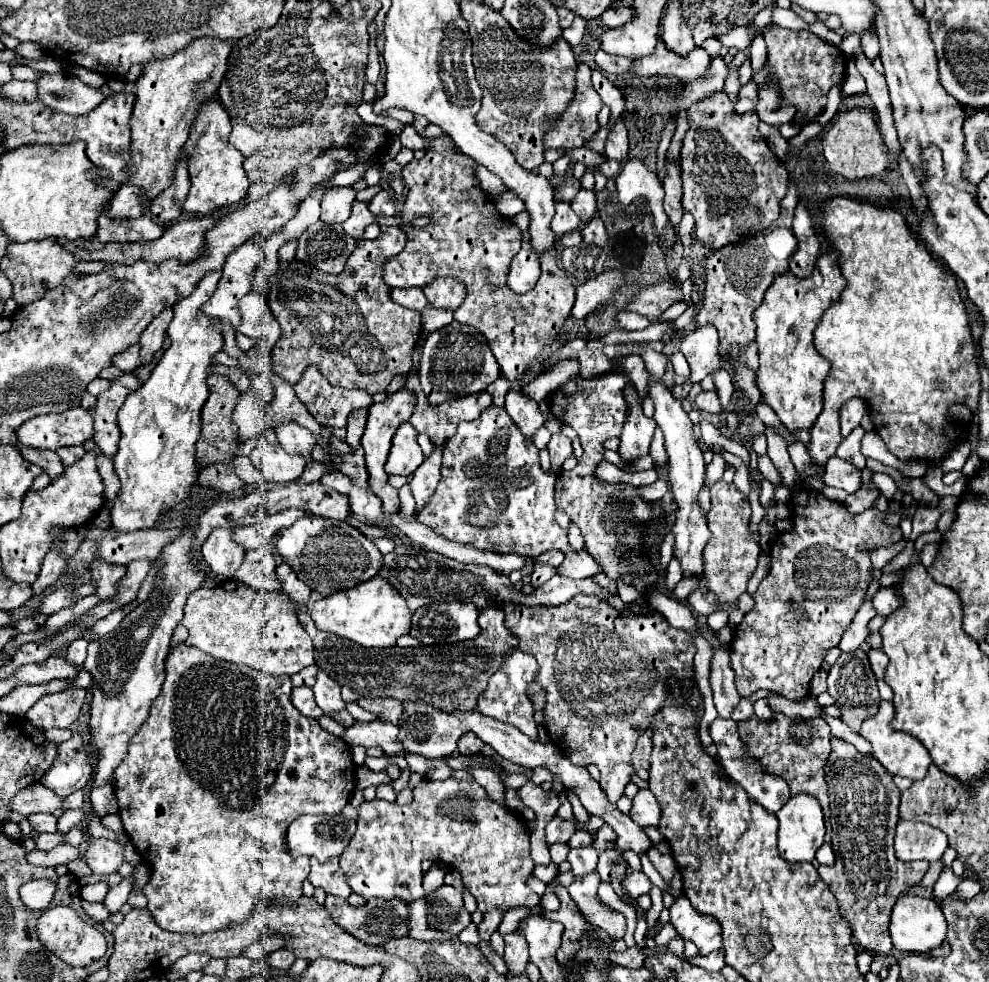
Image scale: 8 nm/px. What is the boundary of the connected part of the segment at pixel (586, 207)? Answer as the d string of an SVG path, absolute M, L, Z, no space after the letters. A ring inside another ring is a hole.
M580 189L571 201L571 207L582 221L588 221L596 213L596 195L592 191Z

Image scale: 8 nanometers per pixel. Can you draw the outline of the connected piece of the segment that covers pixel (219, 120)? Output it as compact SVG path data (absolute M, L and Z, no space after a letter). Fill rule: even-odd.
M212 99L200 105L196 119L190 125L190 137L184 143L184 151L188 153L188 173L190 173L190 193L184 201L184 211L210 215L214 209L236 205L246 197L246 189L250 181L242 169L244 155L228 143L230 131L232 131L230 117L218 101Z

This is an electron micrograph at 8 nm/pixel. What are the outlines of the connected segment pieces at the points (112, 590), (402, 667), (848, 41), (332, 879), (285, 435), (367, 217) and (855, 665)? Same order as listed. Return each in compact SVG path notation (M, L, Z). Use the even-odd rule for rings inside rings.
M92 561L90 573L98 585L96 593L98 593L100 601L106 601L116 595L116 583L120 581L120 577L124 577L126 567L124 565L108 565L106 561Z
M280 563L276 567L276 577L284 589L284 593L300 605L298 619L306 633L314 641L314 659L320 669L324 669L334 681L342 687L342 697L346 703L358 701L362 697L394 697L398 701L416 701L418 699L418 685L424 687L424 701L434 703L434 706L446 712L477 711L477 701L480 691L488 685L488 679L496 669L504 665L504 657L518 649L516 637L504 625L504 613L498 609L482 609L480 613L480 627L482 633L474 641L464 641L456 645L444 647L392 647L392 649L364 649L352 641L344 641L342 637L328 635L316 629L306 601L310 599L312 589L302 583L290 565Z
M855 33L844 37L839 47L839 49L847 56L853 56L859 48L861 48L861 37Z
M312 857L312 871L308 875L308 881L314 887L324 889L326 895L334 895L334 897L342 897L348 899L348 895L352 893L350 885L346 883L346 877L338 865L338 859L330 859L328 863L318 863Z
M284 421L280 427L276 427L276 435L286 453L300 453L308 463L312 463L312 449L316 447L316 439L308 429L294 421Z
M354 201L354 203L352 203L352 215L342 223L342 227L344 227L344 231L346 231L348 235L352 235L352 237L356 237L356 239L360 241L364 229L366 229L370 223L374 223L374 215L370 213L368 203Z
M862 649L840 655L840 659L834 663L834 667L828 673L828 693L836 699L836 705L842 709L842 721L854 731L860 729L864 719L872 717L878 711L880 697L878 697L876 677L870 669L868 655Z

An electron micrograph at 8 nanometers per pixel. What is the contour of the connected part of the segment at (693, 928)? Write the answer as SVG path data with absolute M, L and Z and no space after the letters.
M680 895L674 899L670 907L670 923L682 939L692 941L700 949L700 955L722 949L720 923L714 917L698 913L688 901L688 897Z

